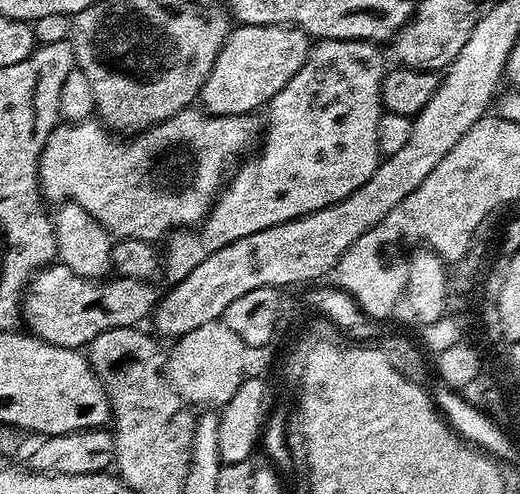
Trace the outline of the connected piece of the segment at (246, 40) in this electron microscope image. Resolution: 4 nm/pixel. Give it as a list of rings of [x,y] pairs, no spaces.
[[[237,25],[230,33],[224,46],[214,60],[214,68],[210,68],[210,76],[206,76],[204,86],[200,90],[199,101],[209,114],[218,116],[234,116],[235,114],[251,114],[259,111],[286,84],[290,84],[290,76],[302,68],[312,44],[306,33],[292,26],[276,25]]]

